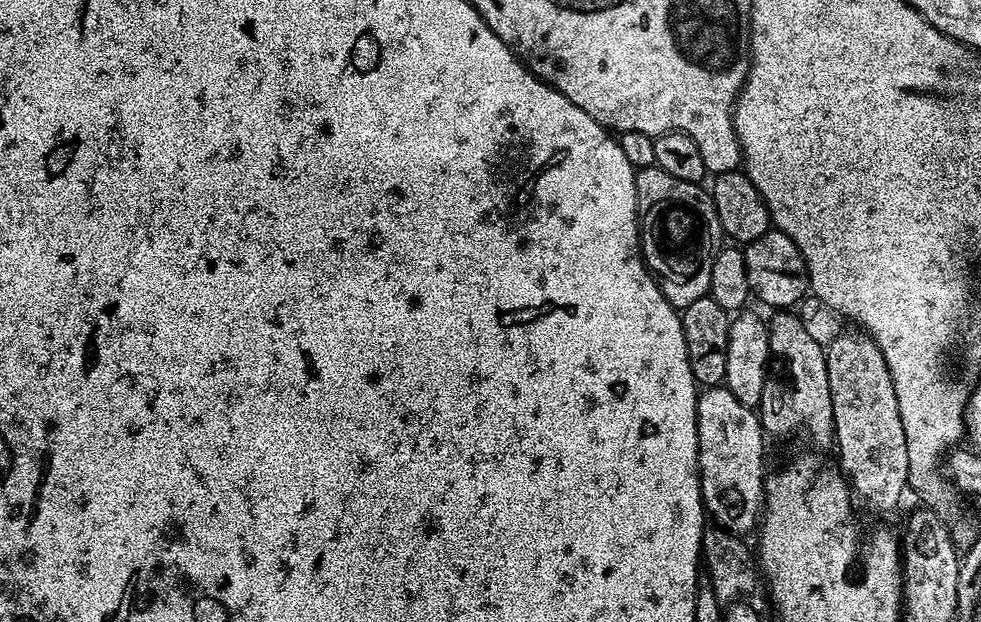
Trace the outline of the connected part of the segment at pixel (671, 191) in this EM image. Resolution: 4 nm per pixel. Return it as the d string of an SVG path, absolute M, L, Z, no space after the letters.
M655 166L639 169L636 173L636 223L640 225L640 250L660 293L677 310L683 310L690 306L690 302L698 302L698 298L708 295L712 259L718 251L716 239L722 236L712 197L704 190L701 185L682 182L682 178L674 178L674 174L666 174L666 170Z

